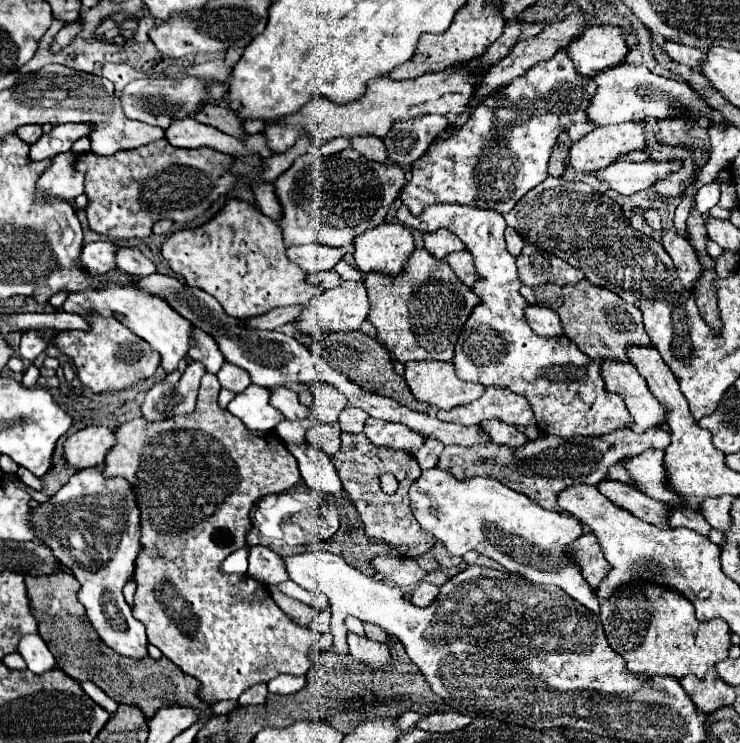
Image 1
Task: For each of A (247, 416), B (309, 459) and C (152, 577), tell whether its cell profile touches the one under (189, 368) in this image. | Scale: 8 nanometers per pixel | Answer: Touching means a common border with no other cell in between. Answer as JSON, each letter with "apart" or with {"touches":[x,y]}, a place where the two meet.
{"A":"apart","B":"apart","C":{"touches":[178,415]}}

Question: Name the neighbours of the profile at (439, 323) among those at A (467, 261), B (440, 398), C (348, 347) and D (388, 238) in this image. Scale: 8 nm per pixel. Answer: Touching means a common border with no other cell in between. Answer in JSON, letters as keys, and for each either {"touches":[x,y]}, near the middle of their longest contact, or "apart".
{"A":{"touches":[456,274]},"B":{"touches":[428,360]},"C":{"touches":[386,347]},"D":{"touches":[393,275]}}

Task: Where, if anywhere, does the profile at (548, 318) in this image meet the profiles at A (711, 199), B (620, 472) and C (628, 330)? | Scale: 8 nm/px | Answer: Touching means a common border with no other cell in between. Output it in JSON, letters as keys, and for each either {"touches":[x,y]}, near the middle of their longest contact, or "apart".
{"A":"apart","B":"apart","C":{"touches":[560,321]}}

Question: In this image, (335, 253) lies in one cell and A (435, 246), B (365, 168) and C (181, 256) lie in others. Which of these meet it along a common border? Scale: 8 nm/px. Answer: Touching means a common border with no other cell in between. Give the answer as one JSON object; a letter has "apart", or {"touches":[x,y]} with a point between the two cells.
{"A":"apart","B":{"touches":[321,244]},"C":{"touches":[295,263]}}

